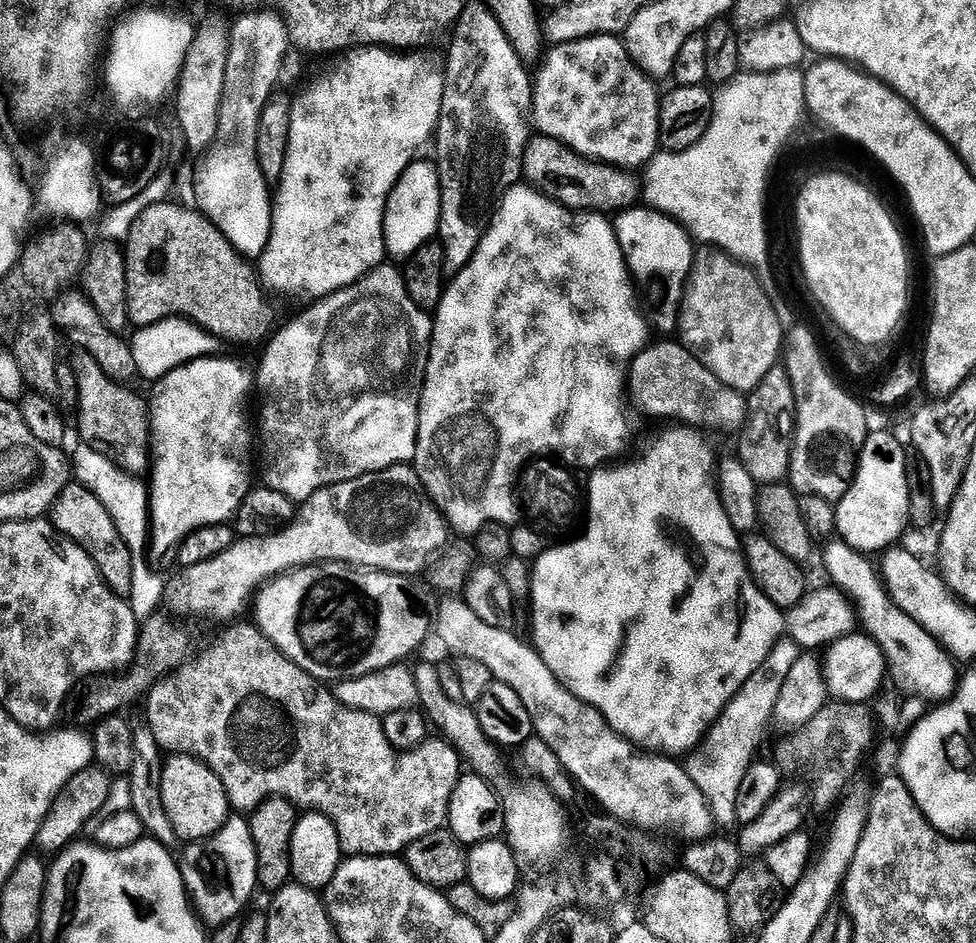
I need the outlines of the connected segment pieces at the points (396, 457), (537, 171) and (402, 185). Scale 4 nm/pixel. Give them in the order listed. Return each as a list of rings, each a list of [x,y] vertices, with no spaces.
[[[385,262],[369,272],[361,280],[315,301],[313,308],[296,316],[285,328],[277,327],[274,335],[267,341],[268,349],[260,360],[258,372],[258,392],[264,395],[264,405],[258,416],[258,444],[264,447],[263,483],[274,491],[280,491],[295,502],[308,500],[323,488],[334,486],[338,482],[353,480],[371,472],[381,472],[393,468],[395,464],[408,464],[416,459],[416,439],[420,425],[420,391],[424,388],[424,375],[428,369],[428,351],[432,345],[433,317],[425,309],[419,308],[410,298],[404,281],[403,271],[395,263]]]
[[[533,135],[528,145],[524,147],[523,179],[543,196],[549,196],[554,203],[564,208],[571,208],[573,212],[616,214],[633,207],[638,200],[638,180],[637,177],[635,180],[632,176],[635,175],[623,168],[614,168],[610,164],[598,164],[594,160],[585,160],[583,156],[571,152],[564,144],[558,143],[549,136]]]
[[[415,160],[400,176],[388,196],[384,212],[385,253],[396,262],[406,262],[438,233],[441,218],[441,182],[439,168],[433,161]]]

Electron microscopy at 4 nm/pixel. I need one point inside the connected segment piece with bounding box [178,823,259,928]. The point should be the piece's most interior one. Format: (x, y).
(217, 901)

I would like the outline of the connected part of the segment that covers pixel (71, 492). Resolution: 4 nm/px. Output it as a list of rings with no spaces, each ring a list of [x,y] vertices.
[[[69,482],[53,504],[50,519],[61,534],[72,537],[73,542],[82,546],[82,550],[86,550],[86,554],[90,554],[90,558],[98,566],[102,578],[113,592],[125,598],[130,596],[134,575],[134,568],[131,565],[131,550],[128,549],[127,542],[123,540],[118,527],[115,526],[114,518],[95,493],[90,491],[86,485]]]

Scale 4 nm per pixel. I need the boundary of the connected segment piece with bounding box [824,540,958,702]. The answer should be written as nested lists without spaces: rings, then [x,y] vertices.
[[[841,540],[831,541],[826,550],[824,566],[832,578],[831,583],[843,592],[858,611],[858,620],[863,631],[876,641],[884,651],[885,657],[893,669],[900,672],[905,682],[920,696],[932,702],[943,702],[956,690],[958,683],[957,661],[939,642],[910,614],[896,606],[885,588],[877,567],[863,553],[857,552]]]

